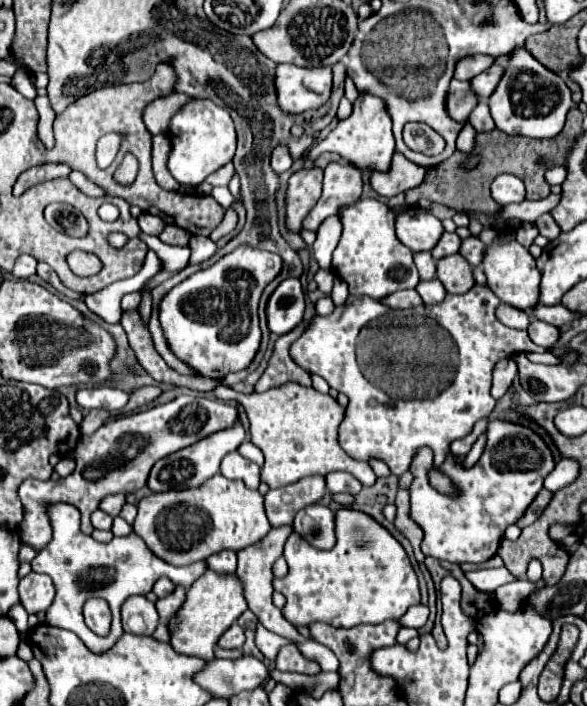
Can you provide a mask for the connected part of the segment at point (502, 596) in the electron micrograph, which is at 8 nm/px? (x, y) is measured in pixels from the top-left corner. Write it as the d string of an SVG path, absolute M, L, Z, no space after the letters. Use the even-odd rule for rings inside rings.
M543 579L537 583L531 583L529 580L523 580L523 582L513 582L513 584L507 584L507 588L499 588L495 592L495 600L497 600L497 606L507 610L507 612L515 612L519 602L523 602L529 594L541 589L545 586Z

